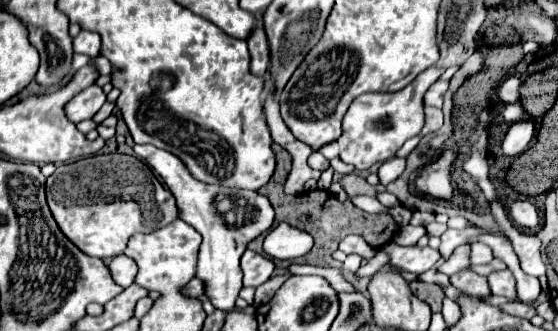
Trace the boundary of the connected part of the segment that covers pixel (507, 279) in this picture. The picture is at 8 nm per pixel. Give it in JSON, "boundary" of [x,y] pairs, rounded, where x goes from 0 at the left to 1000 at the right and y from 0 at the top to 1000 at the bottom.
{"boundary":[[[910,813],[889,819],[889,825],[882,825],[873,843],[882,891],[900,891],[900,897],[930,909],[925,867],[921,867],[921,837],[918,837],[918,825]]]}

